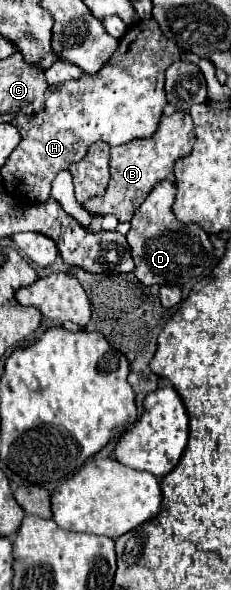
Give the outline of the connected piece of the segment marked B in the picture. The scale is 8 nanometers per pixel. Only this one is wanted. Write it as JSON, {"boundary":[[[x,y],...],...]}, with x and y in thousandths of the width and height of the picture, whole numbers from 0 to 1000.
{"boundary":[[[749,192],[723,198],[723,205],[697,205],[697,212],[662,232],[576,236],[541,246],[481,249],[472,324],[455,327],[455,337],[394,337],[394,344],[368,344],[368,351],[429,364],[489,361],[515,375],[558,375],[688,307],[749,303],[758,273],[775,266],[818,263],[835,256],[844,239],[853,239],[853,229],[844,229],[844,212],[827,205],[827,195]]]}

